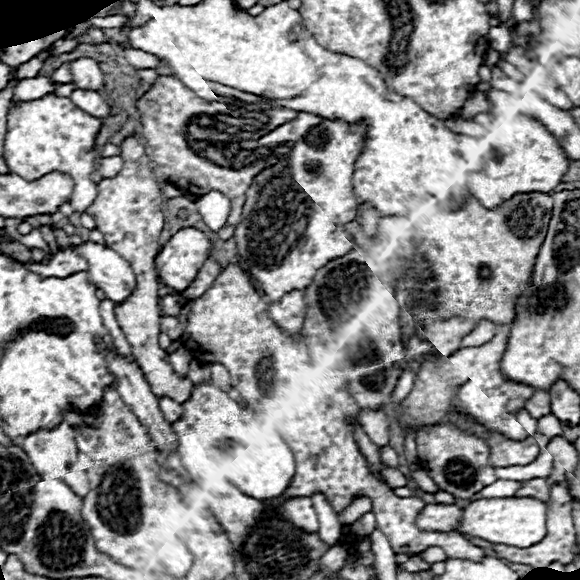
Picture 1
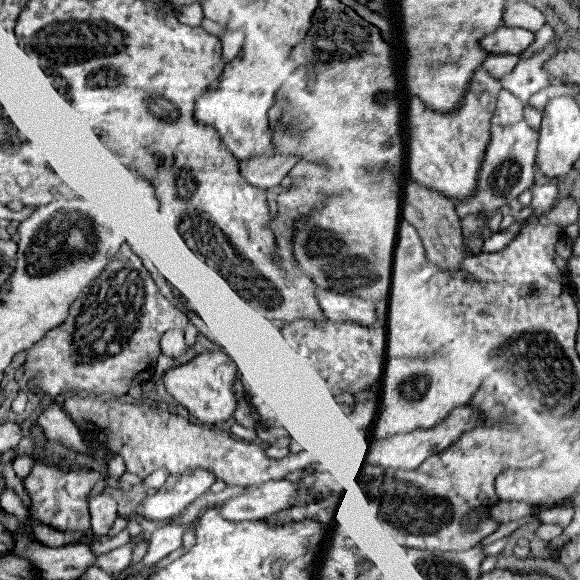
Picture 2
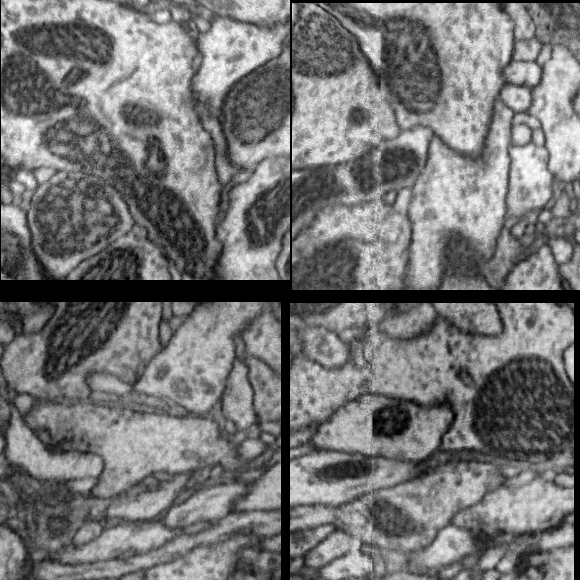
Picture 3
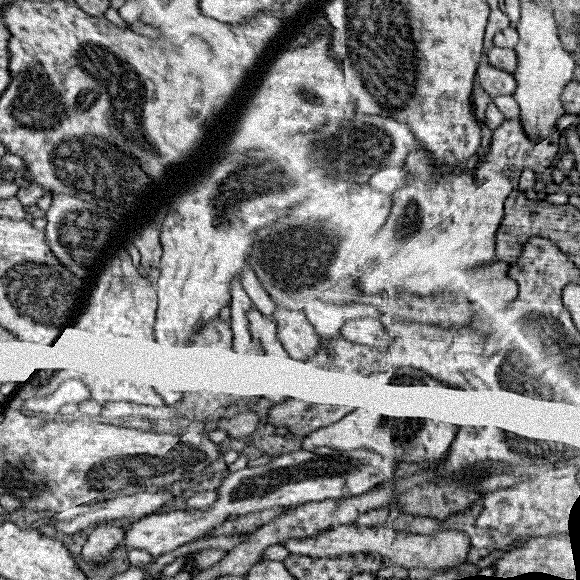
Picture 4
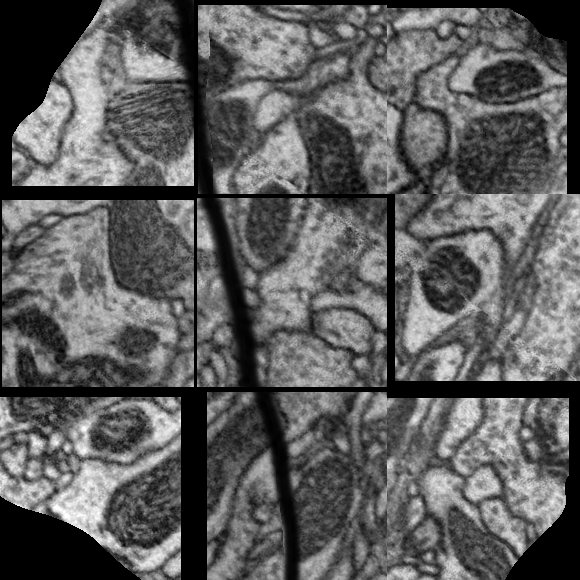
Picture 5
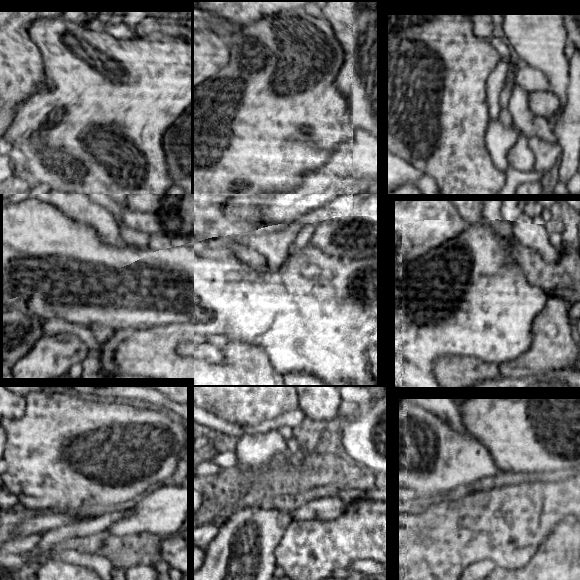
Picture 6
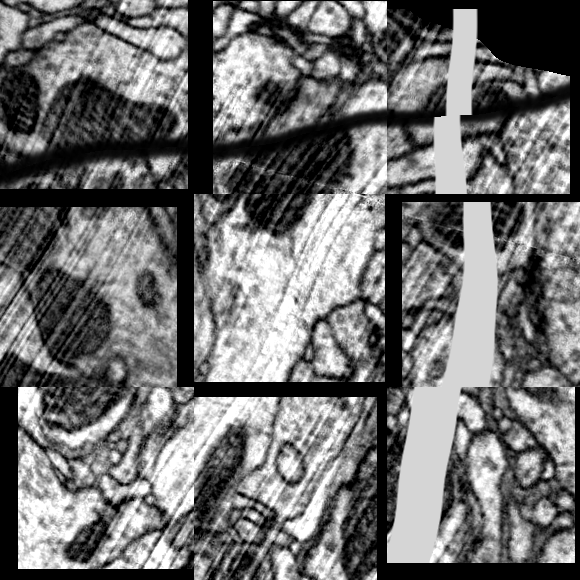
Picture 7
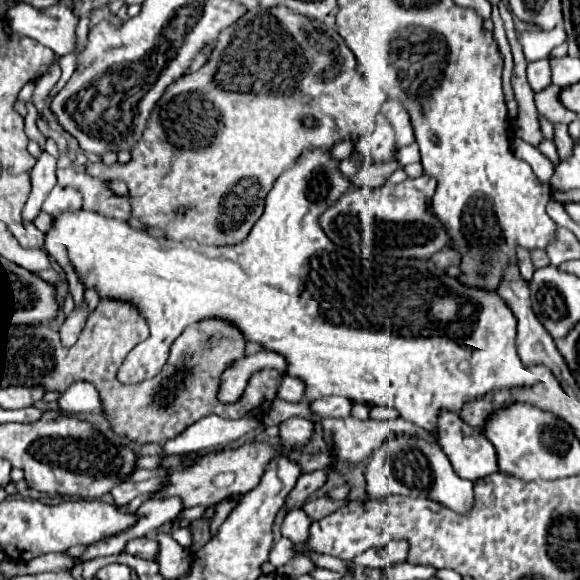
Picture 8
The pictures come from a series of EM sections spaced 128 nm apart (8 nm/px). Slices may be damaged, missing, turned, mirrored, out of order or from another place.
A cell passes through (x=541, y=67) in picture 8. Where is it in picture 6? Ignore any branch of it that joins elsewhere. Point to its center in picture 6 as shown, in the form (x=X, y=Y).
(x=524, y=120)

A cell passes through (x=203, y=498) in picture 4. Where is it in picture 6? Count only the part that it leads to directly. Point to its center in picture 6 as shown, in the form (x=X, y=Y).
(x=162, y=512)

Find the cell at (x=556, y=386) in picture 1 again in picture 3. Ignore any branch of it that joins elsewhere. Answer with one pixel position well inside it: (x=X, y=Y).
(x=529, y=74)

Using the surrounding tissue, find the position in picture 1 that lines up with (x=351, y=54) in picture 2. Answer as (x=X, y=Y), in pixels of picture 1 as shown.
(x=510, y=238)

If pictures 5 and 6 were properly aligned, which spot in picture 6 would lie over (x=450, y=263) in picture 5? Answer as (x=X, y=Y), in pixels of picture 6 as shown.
(x=426, y=428)

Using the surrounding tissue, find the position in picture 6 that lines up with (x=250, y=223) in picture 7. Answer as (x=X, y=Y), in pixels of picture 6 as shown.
(x=330, y=266)

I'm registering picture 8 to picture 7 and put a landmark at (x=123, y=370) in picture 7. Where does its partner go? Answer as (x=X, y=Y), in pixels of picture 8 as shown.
(x=171, y=180)

